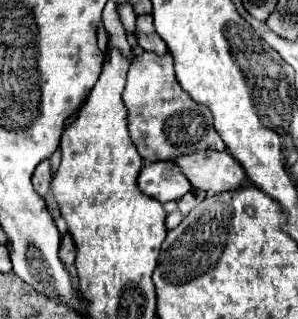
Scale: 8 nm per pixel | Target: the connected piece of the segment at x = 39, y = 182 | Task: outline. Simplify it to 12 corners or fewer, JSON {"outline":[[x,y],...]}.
{"outline":[[43,160],[33,174],[33,186],[39,196],[51,188],[49,160]]}

